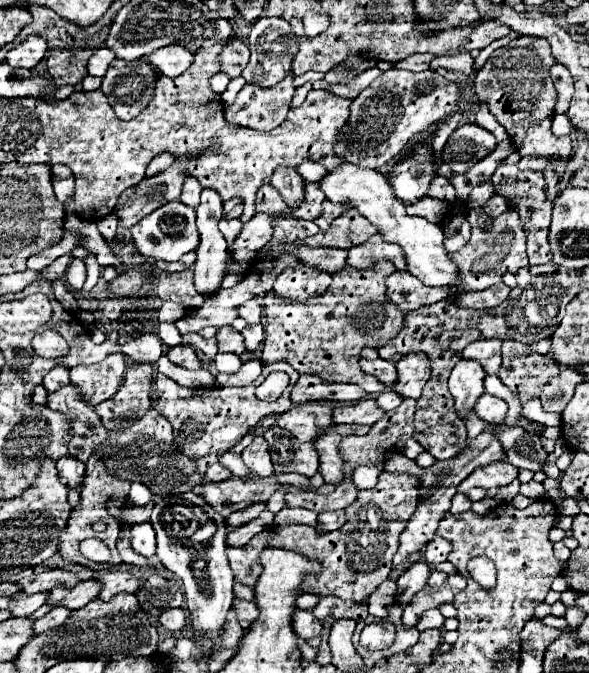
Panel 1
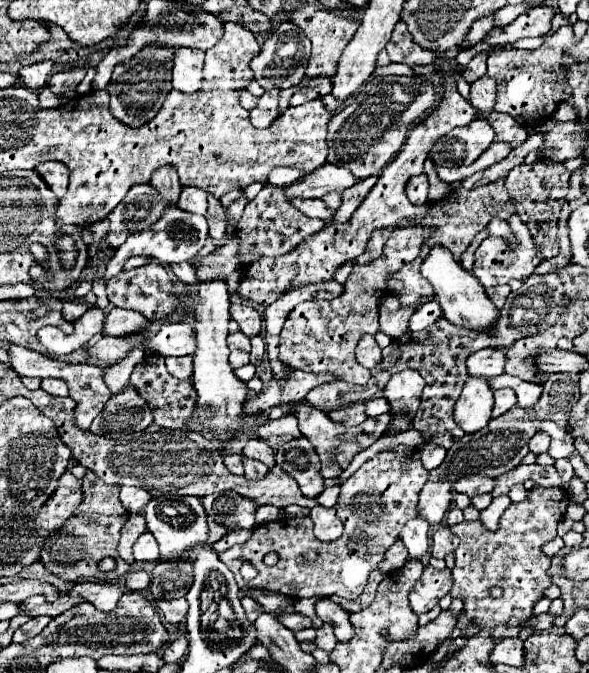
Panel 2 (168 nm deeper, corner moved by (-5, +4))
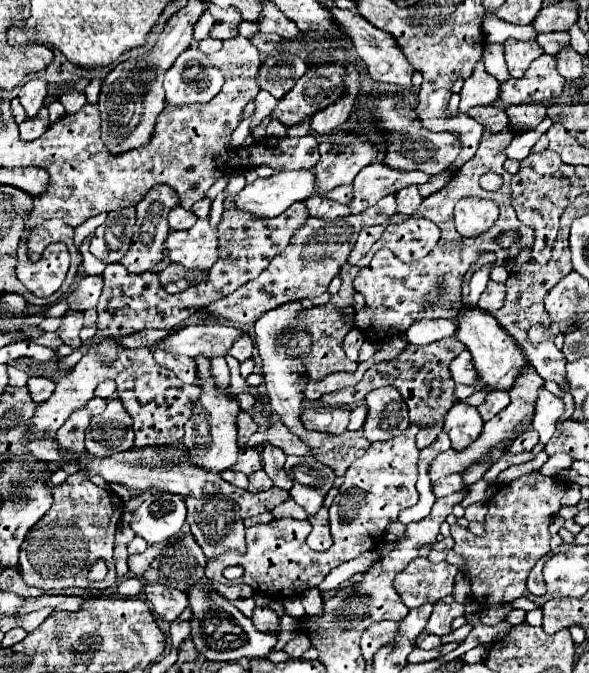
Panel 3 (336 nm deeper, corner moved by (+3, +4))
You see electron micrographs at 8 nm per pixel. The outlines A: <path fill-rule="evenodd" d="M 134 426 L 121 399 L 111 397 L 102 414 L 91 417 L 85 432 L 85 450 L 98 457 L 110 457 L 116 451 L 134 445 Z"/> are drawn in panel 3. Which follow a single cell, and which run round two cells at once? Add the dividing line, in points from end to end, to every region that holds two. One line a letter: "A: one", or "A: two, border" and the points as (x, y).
A: one

